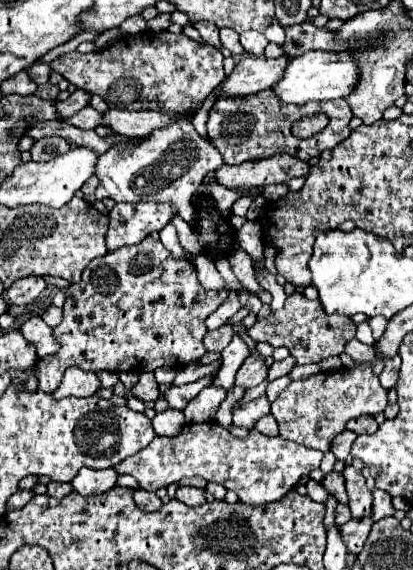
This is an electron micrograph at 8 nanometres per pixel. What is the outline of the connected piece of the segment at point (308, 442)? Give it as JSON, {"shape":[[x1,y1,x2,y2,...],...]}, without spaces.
{"shape":[[340,368,336,372,318,372,304,380,290,382,290,386,274,400,272,416,280,426,280,436,320,452,330,450,330,442,338,436,346,422,362,414,378,414,386,408,386,390,370,368]]}

